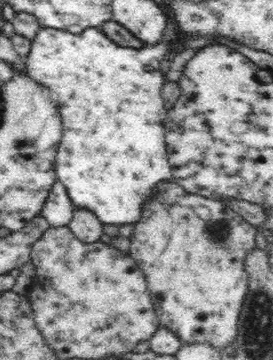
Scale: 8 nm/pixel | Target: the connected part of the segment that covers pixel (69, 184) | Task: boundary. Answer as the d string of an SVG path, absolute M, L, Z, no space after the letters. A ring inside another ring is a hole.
M88 27L78 35L63 29L40 28L24 59L26 73L58 97L58 111L64 123L64 141L60 143L56 169L52 176L66 188L74 207L92 211L103 225L135 224L140 221L144 203L163 183L172 182L165 142L167 109L160 90L166 79L160 62L167 46L160 41L143 48L123 47L112 42L101 27Z

